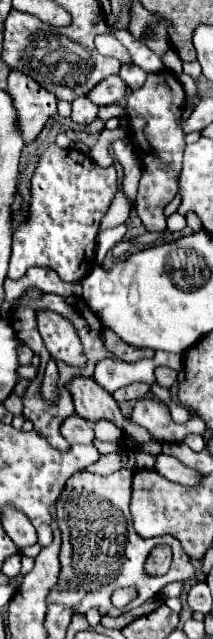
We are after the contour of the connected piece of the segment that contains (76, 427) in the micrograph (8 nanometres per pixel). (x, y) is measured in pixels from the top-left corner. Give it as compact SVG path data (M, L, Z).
M71 416L63 422L61 434L69 444L91 444L93 442L93 428L81 416Z

